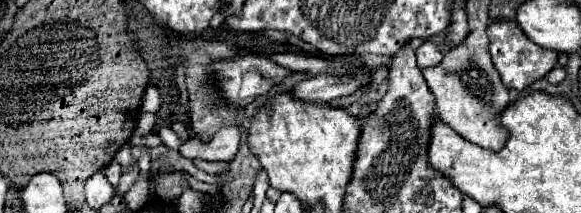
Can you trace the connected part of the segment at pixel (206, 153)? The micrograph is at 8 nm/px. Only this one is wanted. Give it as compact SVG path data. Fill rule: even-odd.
M237 126L220 129L209 143L194 143L188 141L180 147L180 155L186 159L206 159L206 161L230 161L238 151L241 140L241 130Z

